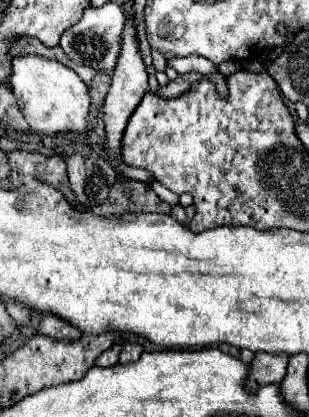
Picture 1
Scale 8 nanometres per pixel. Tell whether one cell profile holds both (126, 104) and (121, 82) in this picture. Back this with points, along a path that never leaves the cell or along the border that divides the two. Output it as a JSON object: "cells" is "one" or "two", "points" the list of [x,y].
{"cells":"one","points":[[118,100]]}

